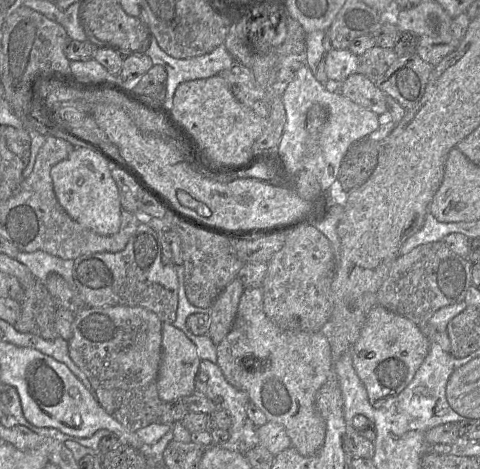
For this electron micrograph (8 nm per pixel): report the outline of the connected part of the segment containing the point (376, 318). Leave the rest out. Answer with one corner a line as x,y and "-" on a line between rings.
376,305
370,310
351,352
354,370
366,388
372,407
379,409
389,398
398,395
409,385
428,355
430,345
429,338
409,319
381,305

